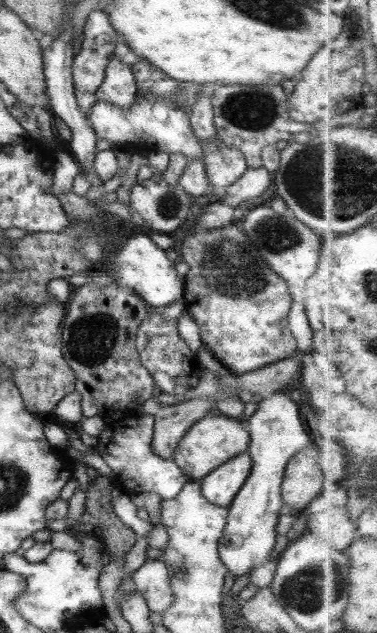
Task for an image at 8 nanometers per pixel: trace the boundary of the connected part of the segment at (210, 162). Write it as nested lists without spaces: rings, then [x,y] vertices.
[[[208,137],[217,146],[216,151],[202,151],[204,172],[208,184],[213,187],[228,187],[232,185],[247,168],[245,159],[234,147],[226,147],[218,137]]]

